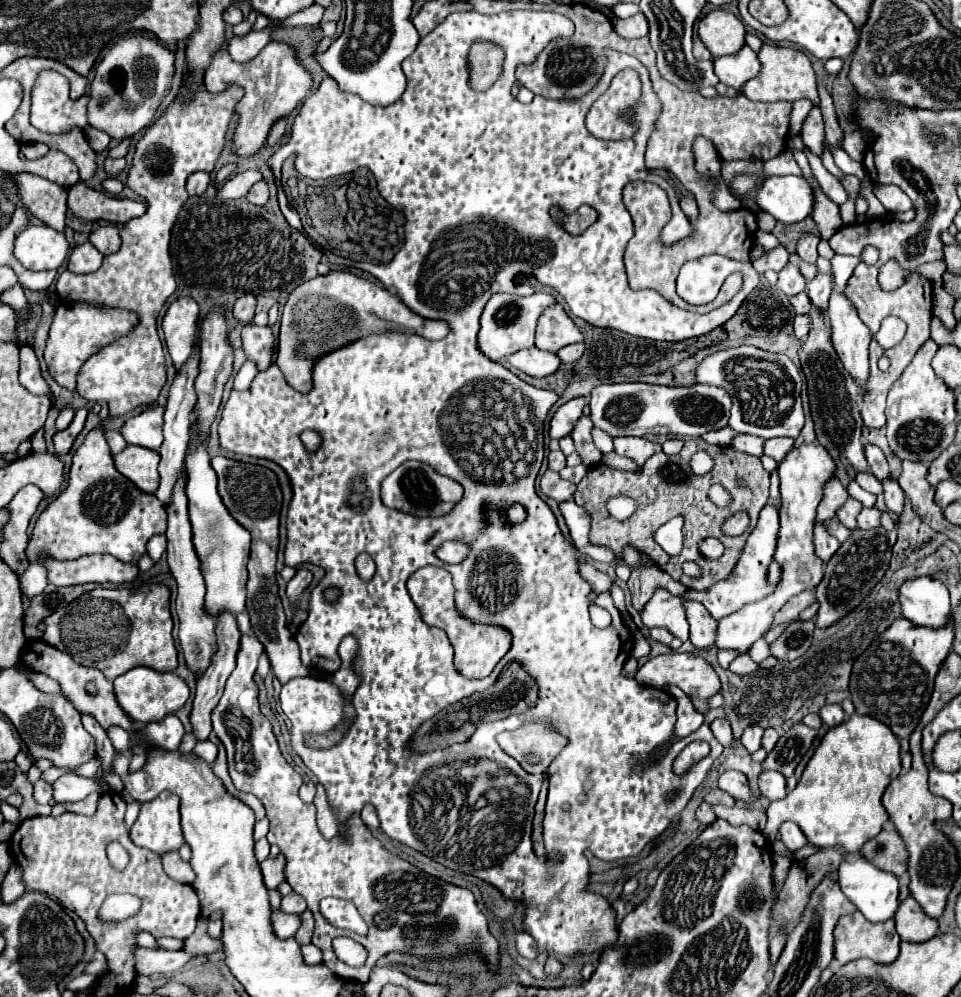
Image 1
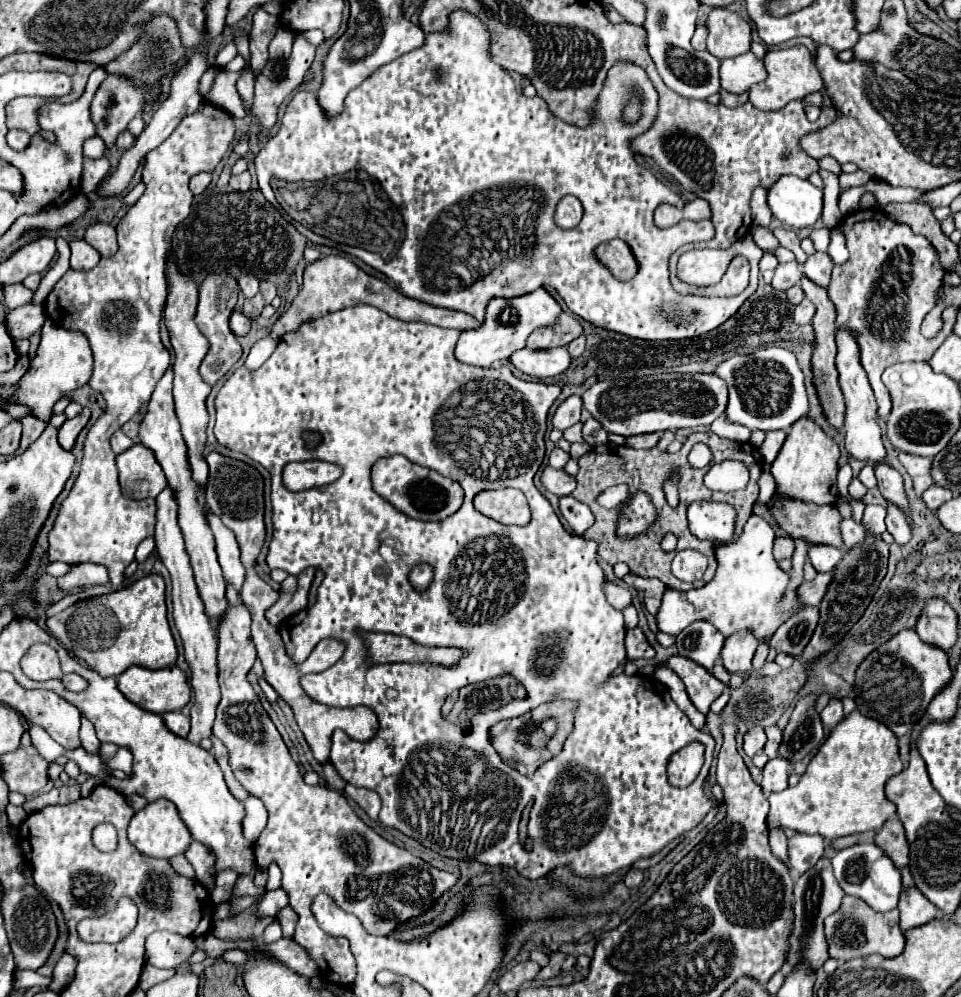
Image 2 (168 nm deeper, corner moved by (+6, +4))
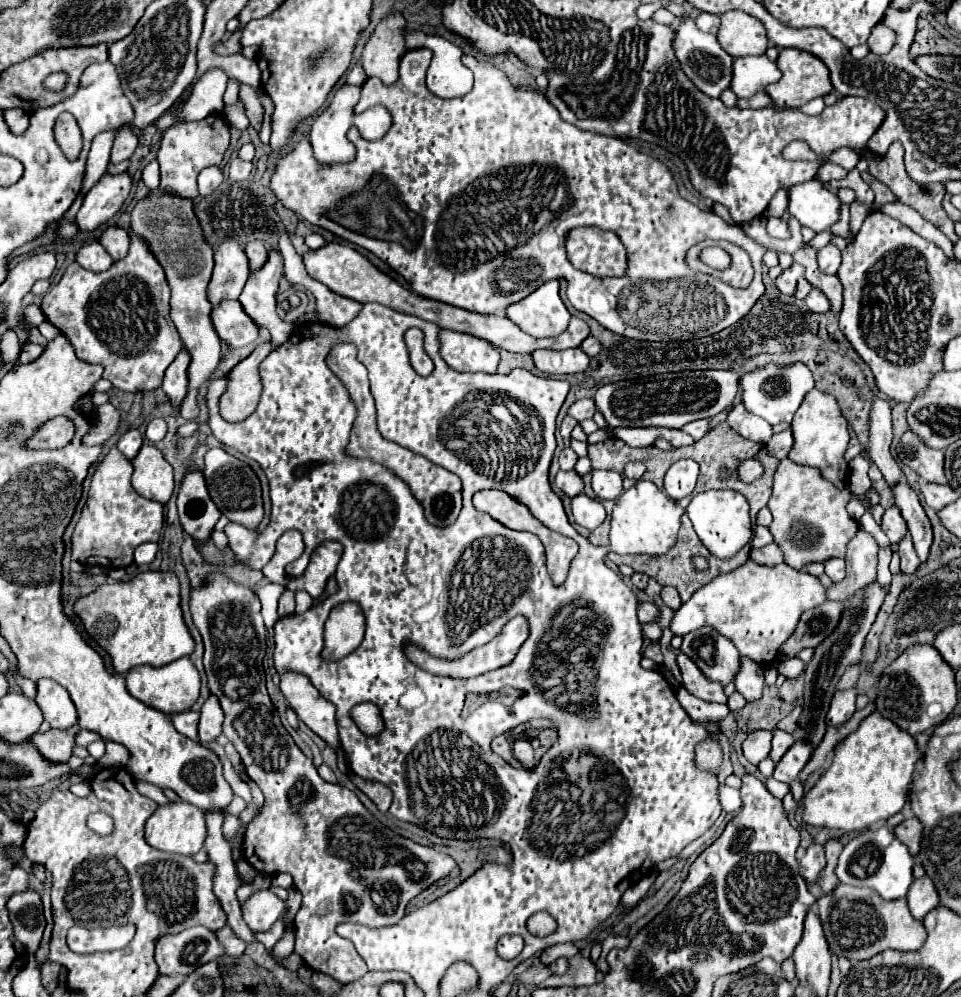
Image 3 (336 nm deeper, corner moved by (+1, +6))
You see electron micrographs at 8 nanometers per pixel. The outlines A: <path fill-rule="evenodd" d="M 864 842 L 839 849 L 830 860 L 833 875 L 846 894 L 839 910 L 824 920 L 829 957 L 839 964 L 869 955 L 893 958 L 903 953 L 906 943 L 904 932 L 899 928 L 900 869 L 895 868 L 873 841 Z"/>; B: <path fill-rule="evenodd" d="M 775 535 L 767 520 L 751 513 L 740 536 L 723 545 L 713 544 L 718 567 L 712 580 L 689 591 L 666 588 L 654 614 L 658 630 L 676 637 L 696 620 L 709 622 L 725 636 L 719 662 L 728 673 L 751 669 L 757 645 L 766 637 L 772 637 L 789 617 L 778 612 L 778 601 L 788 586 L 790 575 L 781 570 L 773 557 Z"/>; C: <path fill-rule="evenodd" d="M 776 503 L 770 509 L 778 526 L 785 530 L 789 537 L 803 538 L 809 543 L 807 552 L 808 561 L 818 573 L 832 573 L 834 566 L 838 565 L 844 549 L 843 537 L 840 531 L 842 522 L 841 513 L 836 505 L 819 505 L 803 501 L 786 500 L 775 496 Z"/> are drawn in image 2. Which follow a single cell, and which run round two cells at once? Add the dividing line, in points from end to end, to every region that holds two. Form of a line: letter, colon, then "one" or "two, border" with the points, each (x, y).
A: two, border (846, 895), (858, 897), (875, 911), (884, 912), (894, 908), (897, 909)
B: two, border (725, 637), (740, 629), (748, 629), (760, 641)
C: two, border (809, 545), (830, 544), (841, 549)

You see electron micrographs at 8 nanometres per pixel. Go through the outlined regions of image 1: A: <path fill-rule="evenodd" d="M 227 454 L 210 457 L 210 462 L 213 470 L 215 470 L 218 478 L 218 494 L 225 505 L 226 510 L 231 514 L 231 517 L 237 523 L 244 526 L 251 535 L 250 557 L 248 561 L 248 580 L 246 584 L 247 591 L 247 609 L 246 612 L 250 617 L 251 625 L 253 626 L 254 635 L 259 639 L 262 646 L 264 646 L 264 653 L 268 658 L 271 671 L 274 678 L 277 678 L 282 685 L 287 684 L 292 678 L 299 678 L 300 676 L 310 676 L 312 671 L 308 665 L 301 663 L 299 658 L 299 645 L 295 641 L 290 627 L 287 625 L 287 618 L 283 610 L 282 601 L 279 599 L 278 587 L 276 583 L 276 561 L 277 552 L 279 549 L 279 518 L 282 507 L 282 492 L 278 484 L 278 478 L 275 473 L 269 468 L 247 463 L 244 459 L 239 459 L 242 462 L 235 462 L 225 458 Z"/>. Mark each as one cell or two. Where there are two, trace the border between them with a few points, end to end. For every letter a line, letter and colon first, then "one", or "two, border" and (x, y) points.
A: one

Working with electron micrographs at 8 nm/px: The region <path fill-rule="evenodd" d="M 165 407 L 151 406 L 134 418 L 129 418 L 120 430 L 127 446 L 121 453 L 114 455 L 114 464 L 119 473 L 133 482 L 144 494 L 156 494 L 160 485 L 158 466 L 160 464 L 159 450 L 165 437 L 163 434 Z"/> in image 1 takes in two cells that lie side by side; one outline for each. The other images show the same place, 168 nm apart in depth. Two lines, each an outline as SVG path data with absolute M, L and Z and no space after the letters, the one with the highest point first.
M151 406L134 418L129 418L120 430L127 445L159 451L165 441L163 434L165 407Z
M127 445L121 453L114 455L114 464L119 473L133 482L144 494L156 494L160 485L158 451L135 445Z

